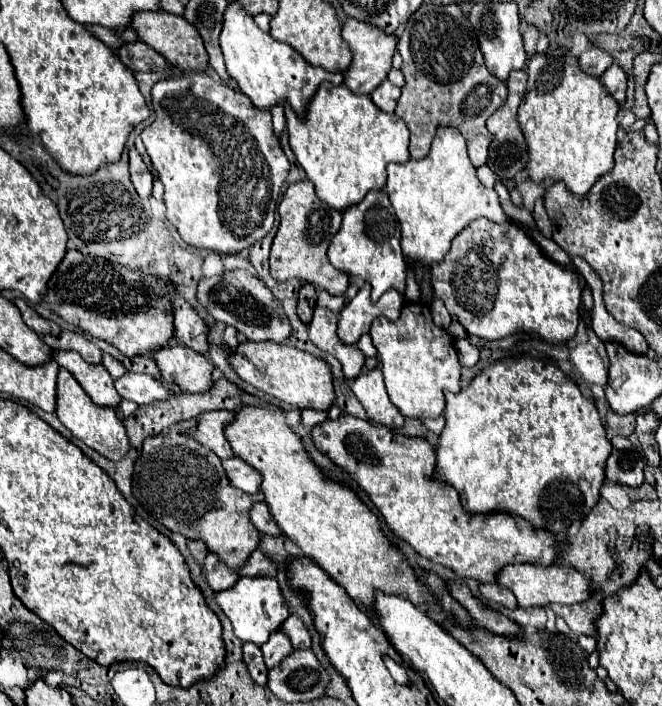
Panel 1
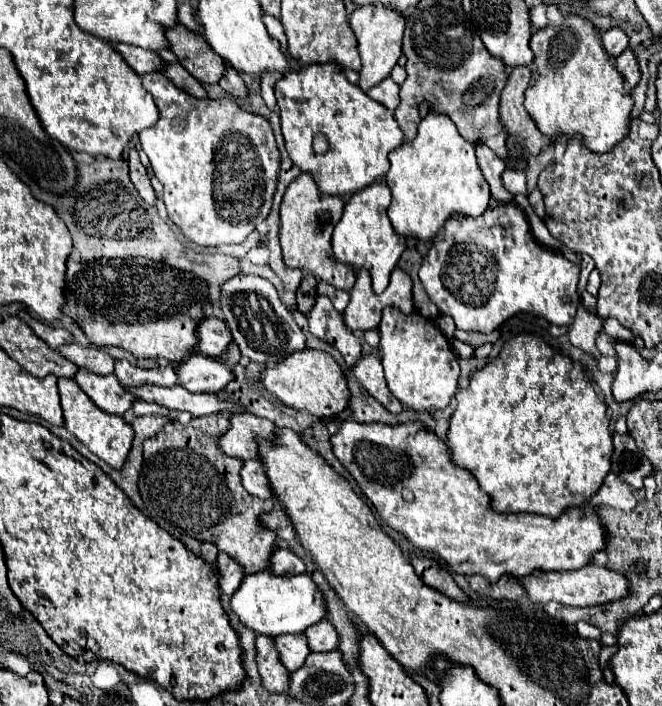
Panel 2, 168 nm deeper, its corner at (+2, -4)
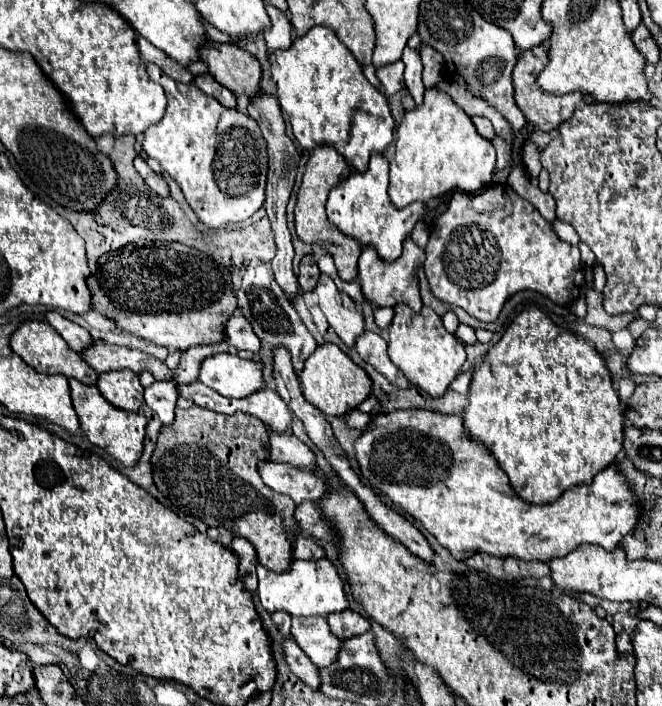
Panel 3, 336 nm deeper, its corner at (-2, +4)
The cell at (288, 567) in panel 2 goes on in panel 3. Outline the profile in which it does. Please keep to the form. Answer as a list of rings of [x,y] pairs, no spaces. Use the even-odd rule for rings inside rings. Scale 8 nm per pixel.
[[[298,536],[296,544],[294,544],[294,558],[296,560],[320,560],[324,558],[324,548],[318,546],[312,538],[306,536]]]

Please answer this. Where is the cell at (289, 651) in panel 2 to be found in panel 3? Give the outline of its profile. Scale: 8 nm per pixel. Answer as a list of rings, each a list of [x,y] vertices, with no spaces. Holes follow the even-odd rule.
[[[292,618],[292,636],[316,666],[326,668],[338,660],[342,640],[332,634],[326,618]]]

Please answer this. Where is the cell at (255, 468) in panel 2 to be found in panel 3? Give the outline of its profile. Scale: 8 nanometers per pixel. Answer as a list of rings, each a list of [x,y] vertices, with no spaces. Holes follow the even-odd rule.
[[[262,462],[258,470],[266,486],[290,496],[296,504],[302,504],[306,500],[316,502],[328,492],[328,484],[324,482],[324,478],[316,476],[310,470],[296,470],[292,466],[276,462]]]

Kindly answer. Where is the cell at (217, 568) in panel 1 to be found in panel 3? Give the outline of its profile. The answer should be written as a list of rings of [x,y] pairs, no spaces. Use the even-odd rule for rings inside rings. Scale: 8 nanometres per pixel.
[[[234,536],[232,544],[230,544],[230,550],[234,550],[234,554],[238,554],[240,558],[240,574],[244,576],[244,584],[250,592],[256,592],[258,588],[258,578],[256,578],[256,566],[258,566],[258,556],[256,556],[256,550],[254,546],[240,538],[240,536]]]

